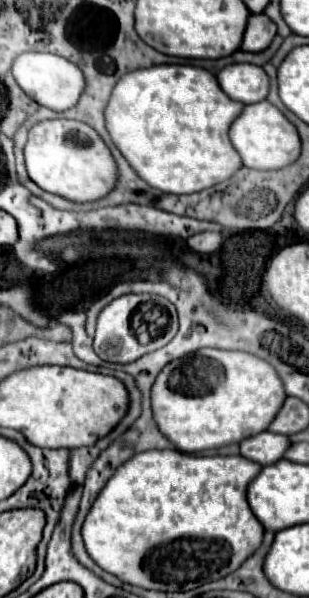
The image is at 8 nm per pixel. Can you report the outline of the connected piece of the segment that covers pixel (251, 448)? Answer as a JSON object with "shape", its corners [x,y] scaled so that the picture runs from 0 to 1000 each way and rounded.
{"shape":[[[841,722],[841,726],[777,739],[777,763],[803,766],[816,773],[835,773],[841,779],[861,779],[861,776],[906,769],[932,746],[939,746],[932,729]]]}

